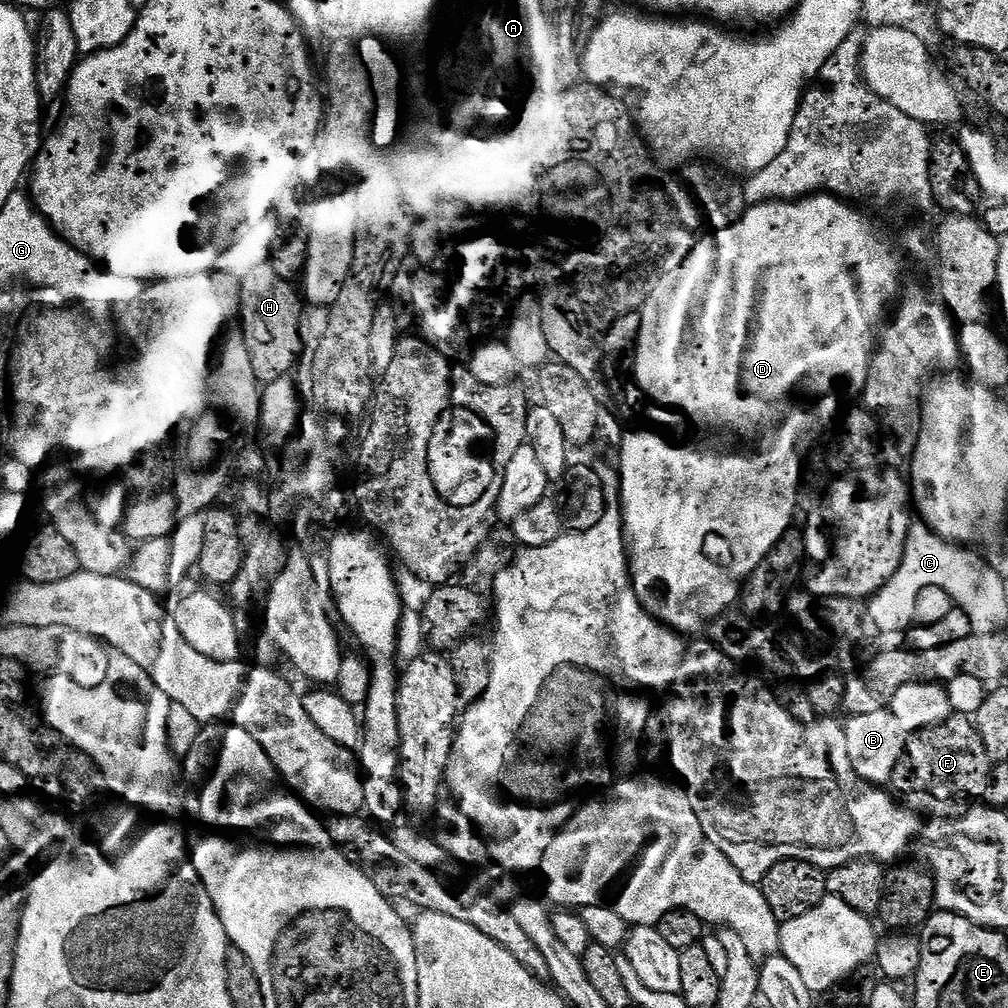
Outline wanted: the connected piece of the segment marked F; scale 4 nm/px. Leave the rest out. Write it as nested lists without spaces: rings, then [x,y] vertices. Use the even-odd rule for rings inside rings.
[[[953,714],[946,723],[917,732],[905,743],[904,757],[894,770],[890,788],[901,805],[917,814],[941,812],[944,818],[952,818],[969,807],[968,796],[983,797],[987,793],[993,767],[975,723]]]

